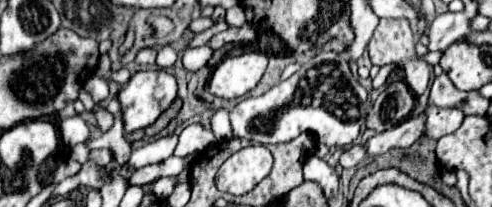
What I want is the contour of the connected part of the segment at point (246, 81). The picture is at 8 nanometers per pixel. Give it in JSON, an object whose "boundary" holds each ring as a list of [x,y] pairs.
{"boundary":[[[260,51],[226,57],[212,73],[208,91],[216,97],[236,99],[250,93],[262,79],[268,67],[268,57]]]}

